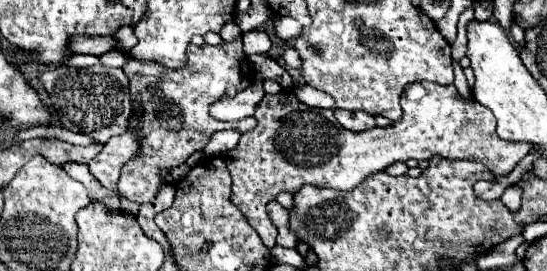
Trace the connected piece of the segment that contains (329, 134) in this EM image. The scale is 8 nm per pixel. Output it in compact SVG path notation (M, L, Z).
M414 82L404 88L400 105L404 111L402 118L386 128L376 126L374 130L364 130L362 134L346 130L344 126L338 126L334 112L324 108L310 108L294 98L290 92L280 92L276 96L266 94L262 102L256 106L256 128L242 134L238 146L230 152L226 152L224 162L232 176L232 202L238 206L242 214L246 214L246 220L250 226L260 234L262 242L272 248L276 244L276 228L270 222L266 214L266 204L276 200L280 192L294 194L302 184L314 184L320 188L336 188L336 190L354 190L360 182L364 182L370 174L386 170L394 162L406 162L410 158L416 160L430 160L432 156L444 156L444 158L460 158L460 160L474 160L482 162L488 170L492 170L496 176L508 176L516 164L530 152L530 144L524 142L506 142L498 138L496 134L496 122L492 110L486 110L486 106L478 102L466 102L458 94L454 86L440 86L434 82Z

